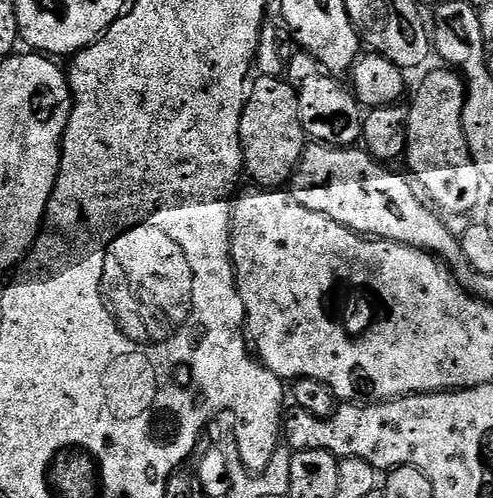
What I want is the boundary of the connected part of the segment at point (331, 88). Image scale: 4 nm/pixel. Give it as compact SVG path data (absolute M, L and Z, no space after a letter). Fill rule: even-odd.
M295 51L286 62L285 77L299 95L299 118L304 134L312 142L333 145L336 149L350 149L363 141L364 106L359 104L354 92L342 85L338 76L323 68L313 55Z

